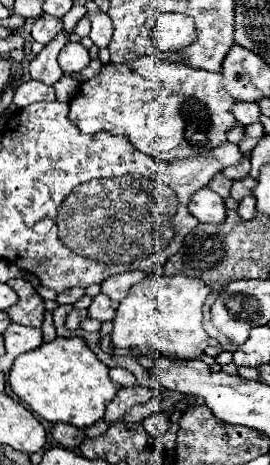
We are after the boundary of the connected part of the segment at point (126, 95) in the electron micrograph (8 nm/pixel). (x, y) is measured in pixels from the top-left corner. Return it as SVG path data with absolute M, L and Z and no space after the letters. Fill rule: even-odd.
M142 56L130 64L106 64L98 76L86 80L80 92L70 102L70 122L78 126L82 134L110 132L114 136L126 136L132 146L156 160L182 160L196 158L214 150L226 142L226 134L236 126L236 118L230 112L236 100L224 88L224 76L216 72L196 70L182 62L156 60Z

